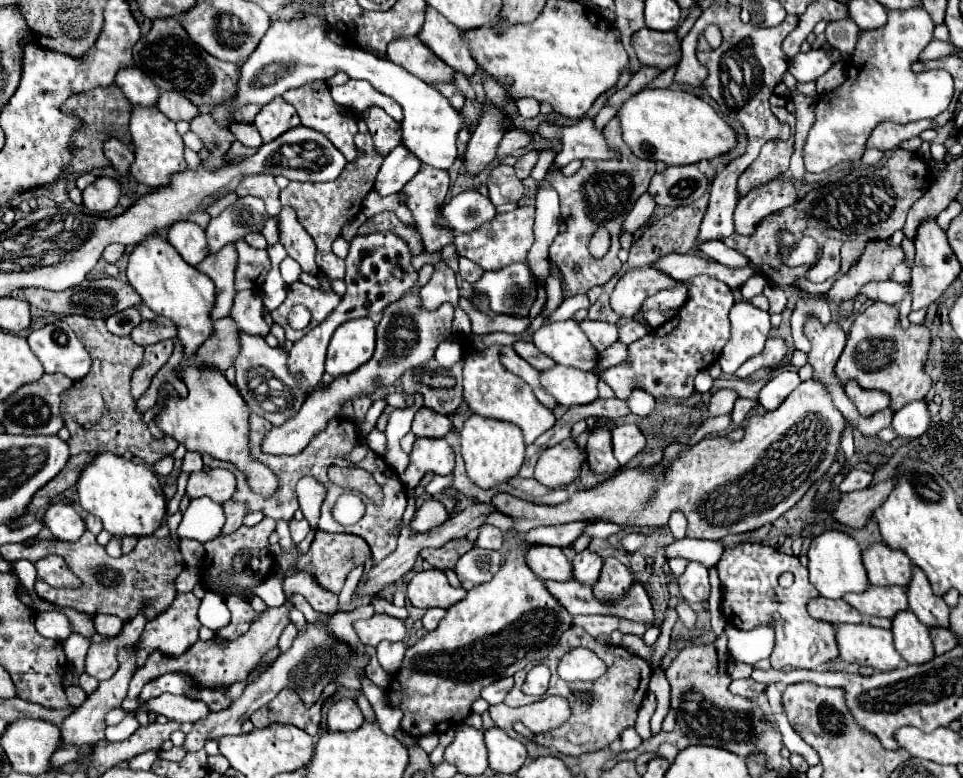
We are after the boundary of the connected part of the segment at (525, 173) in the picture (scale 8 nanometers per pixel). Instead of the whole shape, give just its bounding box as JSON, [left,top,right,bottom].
[515,152,537,178]

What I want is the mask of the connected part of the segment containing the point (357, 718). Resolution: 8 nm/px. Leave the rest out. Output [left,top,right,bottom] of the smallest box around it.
[327,698,363,732]

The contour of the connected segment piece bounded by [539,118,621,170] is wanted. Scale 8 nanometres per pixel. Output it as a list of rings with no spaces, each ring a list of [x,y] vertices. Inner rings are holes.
[[[581,118],[577,124],[567,128],[543,122],[539,134],[545,140],[563,140],[563,152],[559,152],[553,162],[559,170],[573,160],[613,160],[621,156],[619,150],[609,148],[603,130],[599,130],[591,118]]]

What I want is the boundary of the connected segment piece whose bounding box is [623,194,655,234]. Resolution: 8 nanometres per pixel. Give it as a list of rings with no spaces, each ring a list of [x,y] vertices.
[[[643,194],[637,200],[637,204],[633,206],[633,210],[629,212],[629,216],[625,218],[623,232],[631,232],[631,234],[637,232],[649,220],[649,216],[653,214],[653,208],[655,208],[655,202],[651,200],[651,196],[649,194]]]

